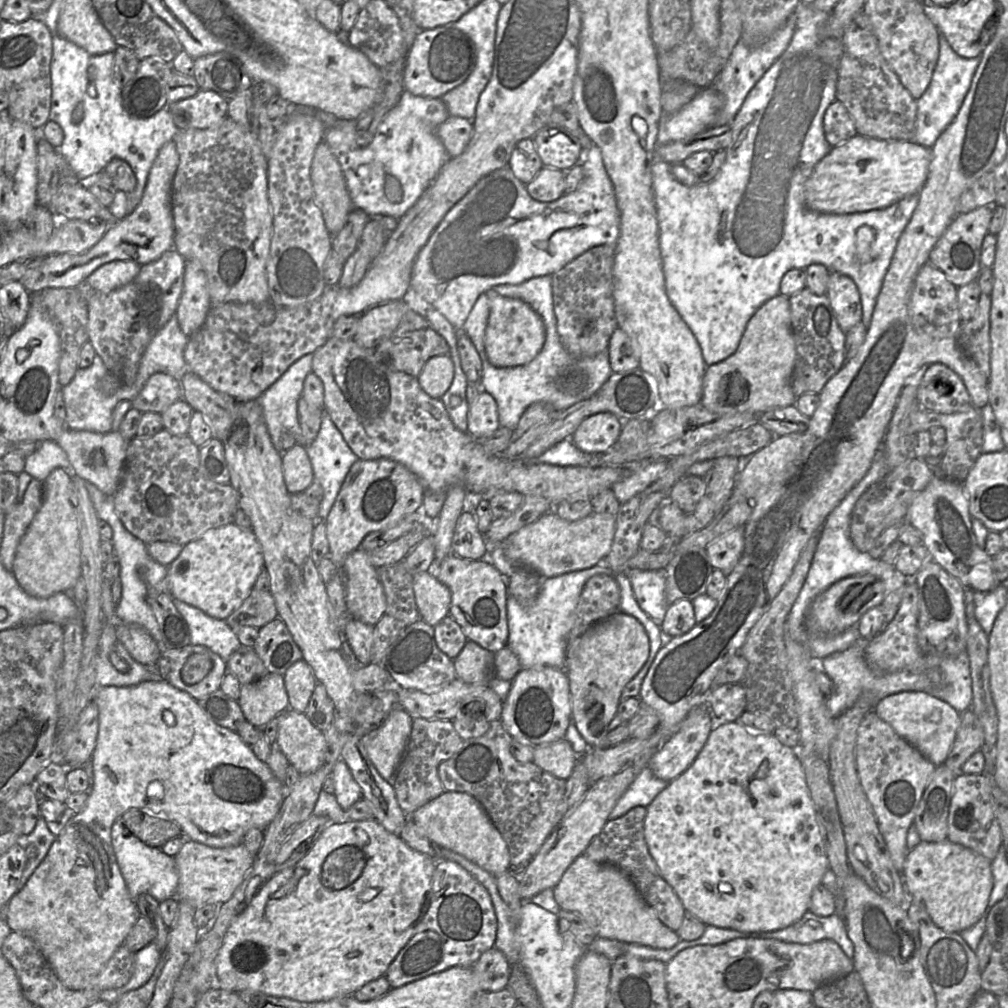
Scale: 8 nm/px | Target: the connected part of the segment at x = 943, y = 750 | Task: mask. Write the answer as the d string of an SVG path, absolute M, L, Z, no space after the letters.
M901 692L887 696L872 711L935 766L945 763L961 722L961 713L948 703L924 692Z

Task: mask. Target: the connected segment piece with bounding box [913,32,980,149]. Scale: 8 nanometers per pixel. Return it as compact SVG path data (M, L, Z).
M940 32L938 39L939 57L930 84L923 95L916 100L916 132L913 142L929 149L958 113L980 63L980 56L975 58L959 56Z

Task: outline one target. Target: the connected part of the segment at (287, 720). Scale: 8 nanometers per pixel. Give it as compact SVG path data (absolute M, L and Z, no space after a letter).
M287 709L277 715L275 745L300 775L317 771L327 753L323 732L315 728L304 713Z

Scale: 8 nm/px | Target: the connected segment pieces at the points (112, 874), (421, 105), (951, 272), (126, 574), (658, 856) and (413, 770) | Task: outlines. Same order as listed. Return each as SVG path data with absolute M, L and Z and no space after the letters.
M149 679L133 686L96 687L92 700L98 707L99 727L96 745L90 759L92 777L85 807L71 817L52 843L44 860L4 908L4 919L10 929L31 938L40 948L58 979L71 990L82 990L88 986L92 979L105 967L115 951L123 945L126 936L140 916L134 900L129 896L111 844L111 827L123 813L130 809L146 810L177 823L182 830L181 836L188 840L213 848L225 848L242 843L245 834L252 828L264 831L279 813L286 794L284 784L274 776L266 762L260 761L255 756L251 746L244 743L237 732L216 724L190 694L173 687L162 679Z
M404 90L399 102L384 116L372 141L366 147L357 145L356 120L338 119L332 113L293 103L289 105L289 111L286 111L285 115L291 114L296 108L310 108L313 114L323 122L324 140L341 166L352 203L354 207L365 211L370 217L383 215L400 220L436 178L448 159L443 143L437 135L437 128L450 116L440 98L416 96Z
M993 205L982 206L971 212L959 214L950 223L930 252L929 262L942 271L956 288L968 285L981 271L981 246L993 217Z
M86 482L85 486L100 520L106 521L112 529L111 542L114 554L119 559L121 581L121 599L116 606L115 614L122 623L136 625L145 629L151 637L158 640L159 628L150 607L150 599L160 593L167 593L167 566L150 557L146 544L131 534L117 515L114 498L102 493L95 485Z
M736 722L715 724L694 762L684 773L669 782L646 807L644 838L662 878L674 890L687 912L705 925L739 932L771 932L799 921L809 911L812 892L821 884L829 869L829 860L797 750L781 744L772 734L755 734Z
M414 718L404 757L392 780L395 796L401 810L408 816L440 796L445 789L438 774L439 765L458 750L462 739L450 720Z

